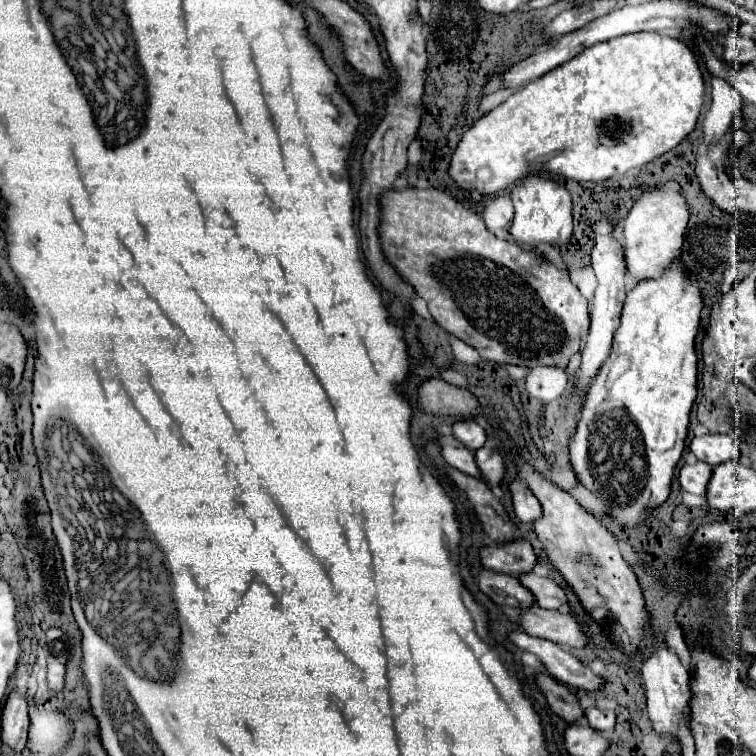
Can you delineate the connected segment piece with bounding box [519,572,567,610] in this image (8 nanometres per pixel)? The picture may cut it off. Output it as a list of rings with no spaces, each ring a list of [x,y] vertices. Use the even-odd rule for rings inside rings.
[[[533,572],[531,574],[523,574],[519,580],[521,580],[521,584],[525,588],[529,588],[535,594],[535,600],[537,600],[537,604],[541,608],[555,610],[555,608],[567,604],[565,590],[557,582],[553,582],[553,580],[541,578],[541,576],[533,574]]]

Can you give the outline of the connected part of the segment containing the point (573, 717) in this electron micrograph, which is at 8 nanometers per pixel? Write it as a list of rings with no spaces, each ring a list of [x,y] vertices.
[[[539,674],[537,684],[543,690],[547,704],[551,706],[551,710],[555,714],[565,718],[567,722],[577,722],[577,718],[583,718],[583,710],[579,706],[577,696],[565,684],[557,682],[555,678],[551,678],[547,674]]]

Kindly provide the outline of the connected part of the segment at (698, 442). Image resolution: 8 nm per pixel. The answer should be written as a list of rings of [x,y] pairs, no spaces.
[[[707,434],[707,436],[697,436],[691,442],[691,452],[701,460],[711,466],[717,466],[721,462],[733,460],[739,456],[739,448],[735,440],[727,434]]]

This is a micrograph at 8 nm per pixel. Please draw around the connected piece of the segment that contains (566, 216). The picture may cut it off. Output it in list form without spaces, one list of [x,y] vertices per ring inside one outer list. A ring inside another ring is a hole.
[[[545,174],[525,176],[513,190],[511,200],[515,204],[515,220],[511,226],[511,234],[515,242],[525,250],[539,250],[539,244],[557,244],[563,246],[569,242],[573,234],[571,220],[571,194],[561,182]]]

